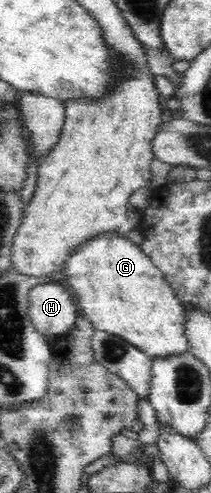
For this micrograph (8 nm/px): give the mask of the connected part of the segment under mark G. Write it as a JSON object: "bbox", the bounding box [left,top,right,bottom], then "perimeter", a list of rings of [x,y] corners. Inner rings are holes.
{"bbox":[62,235,193,360],"perimeter":[[[108,235],[89,240],[81,251],[68,260],[68,266],[62,274],[68,274],[68,284],[76,292],[77,305],[83,310],[86,319],[94,331],[102,331],[136,347],[152,360],[193,355],[188,339],[187,306],[172,291],[151,261],[140,251],[140,247],[129,239]]]}

